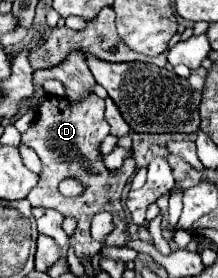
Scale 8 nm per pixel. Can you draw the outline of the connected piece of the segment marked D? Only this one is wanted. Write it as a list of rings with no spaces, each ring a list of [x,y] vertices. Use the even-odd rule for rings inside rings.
[[[92,94],[90,98],[86,98],[78,104],[72,104],[68,98],[48,96],[44,100],[44,104],[40,106],[32,126],[22,134],[22,144],[32,148],[42,160],[40,180],[38,180],[36,188],[28,194],[28,200],[32,206],[54,208],[62,216],[72,216],[76,220],[76,230],[74,230],[70,242],[72,242],[78,258],[94,256],[104,248],[104,244],[94,242],[90,236],[90,220],[98,212],[104,212],[104,210],[110,212],[114,216],[114,224],[116,224],[116,230],[106,238],[106,246],[122,248],[130,240],[128,222],[126,222],[126,214],[122,210],[120,194],[122,194],[128,178],[134,174],[136,164],[132,158],[128,158],[120,170],[116,170],[116,172],[106,170],[102,156],[98,152],[98,146],[108,134],[110,134],[110,126],[104,120],[104,100],[98,98],[96,94]],[[68,176],[78,178],[86,186],[86,192],[82,196],[64,198],[58,192],[58,184]]]

